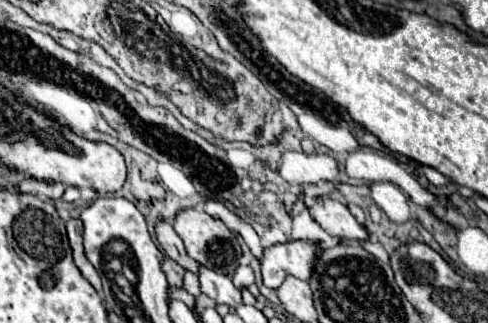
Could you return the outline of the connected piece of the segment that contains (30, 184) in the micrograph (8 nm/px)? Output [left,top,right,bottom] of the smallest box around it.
[18,179,64,199]

